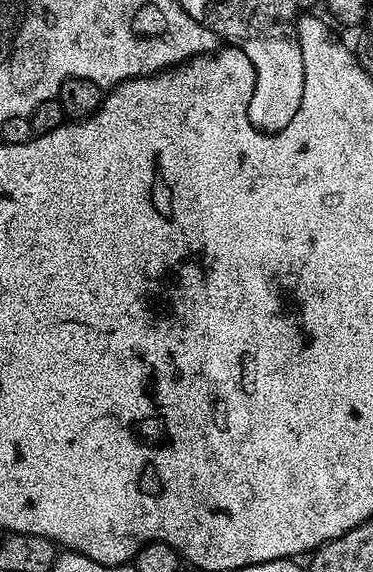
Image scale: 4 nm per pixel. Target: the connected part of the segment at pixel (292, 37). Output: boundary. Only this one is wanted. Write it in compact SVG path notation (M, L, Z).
M297 16L282 17L282 21L270 21L270 25L262 25L258 33L250 33L250 37L230 37L230 33L222 33L219 40L227 46L238 49L248 55L256 71L256 87L249 100L249 121L264 133L279 133L292 121L300 107L300 99L304 95L304 61L303 52L297 30Z

